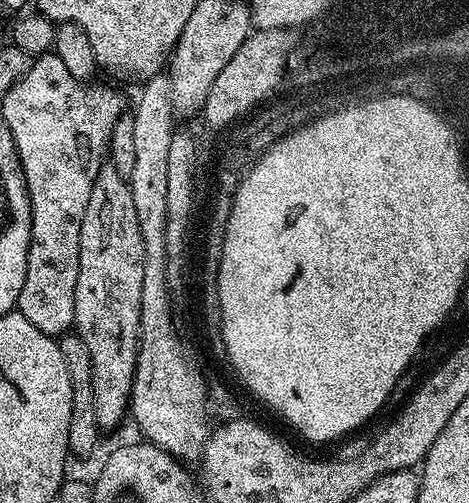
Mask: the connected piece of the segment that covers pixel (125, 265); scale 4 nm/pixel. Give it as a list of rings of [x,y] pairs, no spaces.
[[[110,164],[101,165],[86,216],[82,216],[78,288],[74,288],[74,330],[90,352],[94,376],[94,404],[101,431],[108,432],[130,410],[132,377],[140,345],[140,305],[144,249],[134,212],[134,196],[123,178]]]

